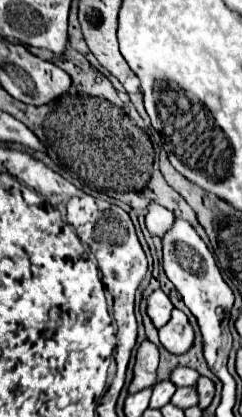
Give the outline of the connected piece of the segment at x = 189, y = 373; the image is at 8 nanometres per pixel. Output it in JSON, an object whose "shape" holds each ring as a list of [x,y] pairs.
{"shape":[[[177,366],[173,372],[171,372],[171,382],[175,386],[195,386],[197,384],[197,378],[199,378],[199,372],[191,370],[191,368],[185,368],[185,366]]]}

